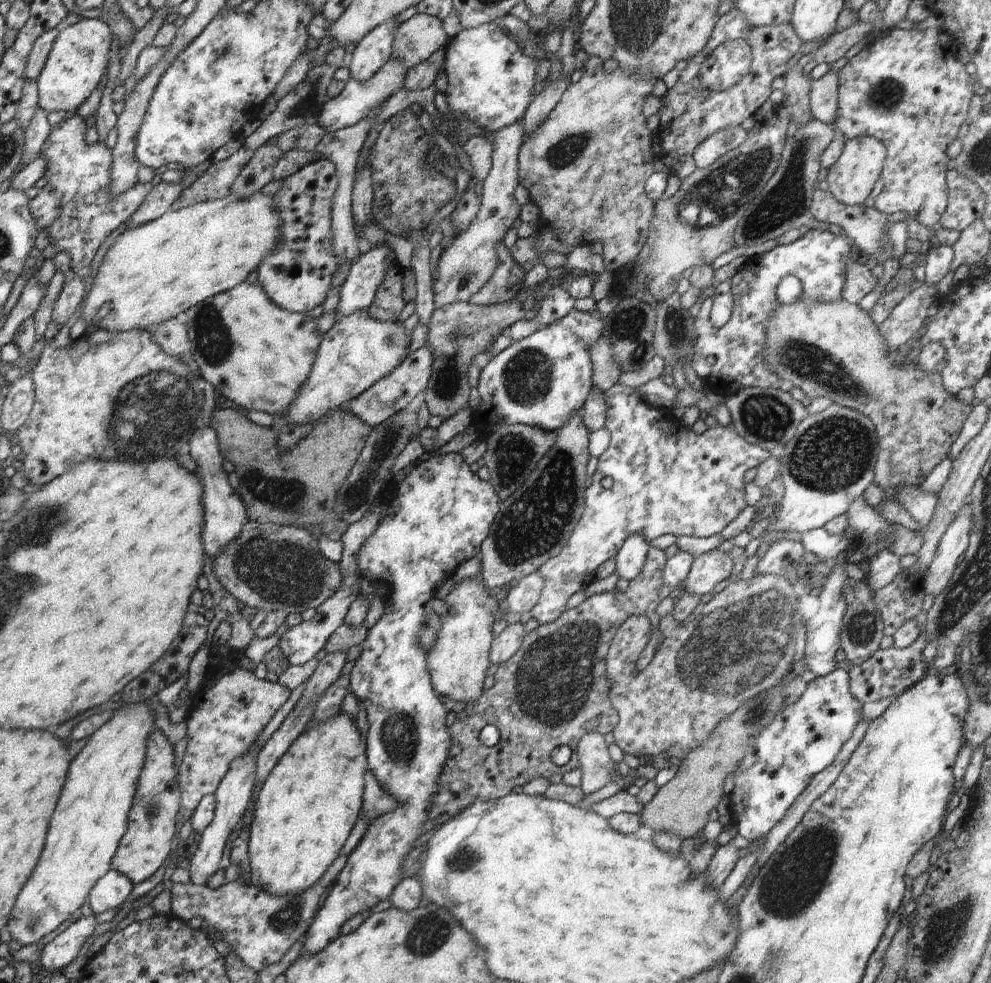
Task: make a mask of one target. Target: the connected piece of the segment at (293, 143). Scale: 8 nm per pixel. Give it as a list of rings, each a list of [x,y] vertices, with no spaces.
[[[314,123],[292,128],[271,138],[269,142],[274,142],[284,153],[291,150],[312,151],[320,144],[326,133],[320,124]]]

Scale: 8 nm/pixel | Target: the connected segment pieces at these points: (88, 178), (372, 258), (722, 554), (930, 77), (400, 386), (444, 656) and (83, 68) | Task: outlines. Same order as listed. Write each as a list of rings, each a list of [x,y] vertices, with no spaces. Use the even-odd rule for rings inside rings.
[[[76,113],[52,128],[39,156],[48,162],[44,172],[47,184],[29,200],[30,212],[39,232],[46,230],[57,254],[65,252],[69,255],[70,269],[75,273],[83,273],[90,264],[96,264],[95,258],[102,253],[112,236],[126,224],[133,212],[140,208],[140,204],[154,187],[151,182],[138,181],[126,192],[120,192],[120,196],[112,196],[112,152],[106,144],[99,141],[87,144],[84,140],[87,128],[84,118]]]
[[[386,244],[370,246],[352,262],[344,283],[340,288],[340,302],[336,320],[352,312],[367,310],[372,304],[380,284],[388,276],[388,266],[395,264],[393,249]]]
[[[724,545],[693,558],[690,572],[684,582],[684,591],[696,594],[700,599],[704,595],[709,597],[709,592],[730,577],[734,563]]]
[[[895,27],[875,38],[837,72],[838,108],[833,129],[849,139],[861,136],[877,138],[887,150],[881,170],[884,188],[875,198],[874,207],[878,212],[895,218],[910,215],[912,220],[931,231],[939,225],[948,202],[948,146],[958,139],[962,124],[966,124],[970,100],[975,95],[973,78],[966,73],[966,65],[958,60],[959,48],[960,44],[947,35],[945,29]]]
[[[424,346],[408,355],[398,365],[398,368],[392,370],[392,372],[382,378],[382,380],[378,380],[374,386],[368,388],[368,390],[360,396],[348,401],[342,408],[346,412],[358,416],[360,420],[364,421],[364,424],[376,427],[378,424],[390,418],[392,414],[396,414],[396,412],[399,412],[402,408],[407,408],[408,404],[410,404],[414,398],[418,398],[418,394],[426,390],[431,372],[432,352],[430,352],[430,348]]]
[[[466,578],[459,584],[456,584],[455,588],[442,600],[448,607],[448,612],[444,614],[437,614],[440,618],[441,627],[438,632],[436,632],[437,640],[436,644],[426,652],[428,656],[426,656],[426,664],[428,664],[428,674],[430,674],[431,683],[434,687],[434,690],[438,695],[448,696],[449,699],[455,700],[458,705],[458,708],[462,705],[466,705],[474,703],[478,698],[480,698],[480,694],[482,694],[482,690],[484,690],[484,678],[486,678],[486,674],[488,672],[488,668],[490,668],[490,647],[492,646],[492,641],[494,640],[494,632],[492,632],[492,624],[494,624],[496,612],[498,611],[498,601],[490,592],[486,590],[486,586],[482,583],[477,583],[476,578]]]
[[[93,16],[59,32],[36,80],[39,107],[50,113],[74,112],[84,104],[106,72],[112,39],[109,26]]]

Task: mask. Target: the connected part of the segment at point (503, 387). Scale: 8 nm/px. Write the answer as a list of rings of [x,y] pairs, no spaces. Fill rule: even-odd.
[[[572,309],[564,318],[538,329],[518,342],[513,342],[490,361],[485,362],[477,386],[481,404],[471,415],[471,425],[476,426],[479,435],[475,441],[485,441],[488,434],[502,424],[528,425],[555,432],[568,424],[572,416],[580,414],[593,387],[593,366],[588,348],[601,336],[602,322],[603,319],[597,313],[589,314]]]

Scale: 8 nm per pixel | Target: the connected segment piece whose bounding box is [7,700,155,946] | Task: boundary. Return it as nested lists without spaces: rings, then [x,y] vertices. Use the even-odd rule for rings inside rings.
[[[146,700],[120,705],[113,712],[112,718],[89,736],[86,745],[71,760],[58,806],[48,826],[44,850],[30,880],[18,893],[7,922],[11,938],[20,942],[22,946],[34,944],[50,932],[54,932],[88,900],[94,885],[112,869],[112,857],[126,834],[128,815],[140,773],[144,768],[148,736],[155,727],[154,711],[149,705],[150,702]]]

